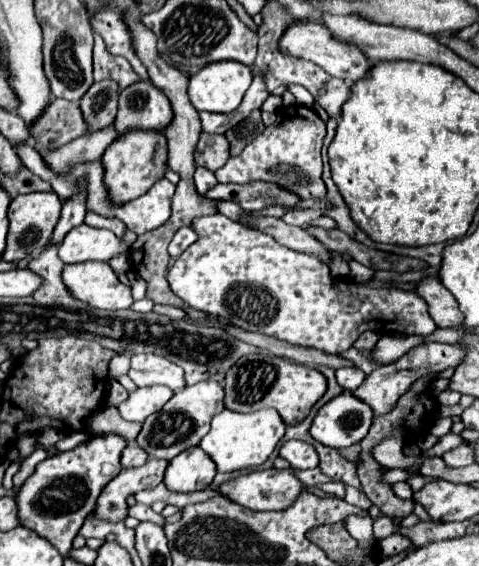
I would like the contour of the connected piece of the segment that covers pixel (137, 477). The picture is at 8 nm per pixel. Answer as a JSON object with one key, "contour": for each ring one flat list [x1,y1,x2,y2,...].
{"contour":[[149,458,139,468,123,468,101,492,93,514,99,520,105,522,121,522,127,518,127,512,123,512,125,498,129,494,137,494,145,488,155,488,163,482,167,468,167,460]]}

